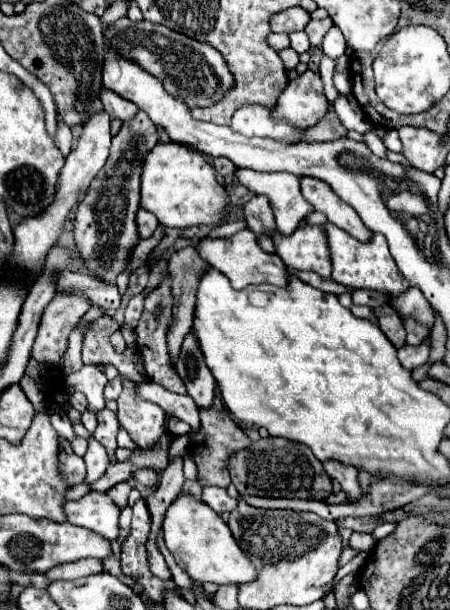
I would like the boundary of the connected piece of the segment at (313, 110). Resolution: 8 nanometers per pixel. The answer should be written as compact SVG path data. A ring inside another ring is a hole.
M306 71L292 79L272 109L274 121L286 121L296 129L310 129L326 117L326 97L320 75Z

